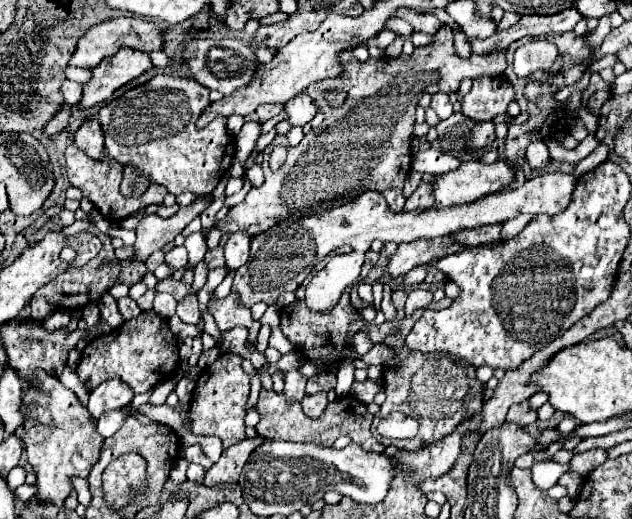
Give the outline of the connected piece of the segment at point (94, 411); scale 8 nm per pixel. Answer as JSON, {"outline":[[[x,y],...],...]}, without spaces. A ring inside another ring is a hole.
{"outline":[[[107,380],[103,384],[99,384],[89,398],[89,414],[91,418],[97,422],[99,416],[107,410],[115,410],[119,406],[125,406],[133,400],[133,390],[125,384],[121,384],[119,380]]]}

